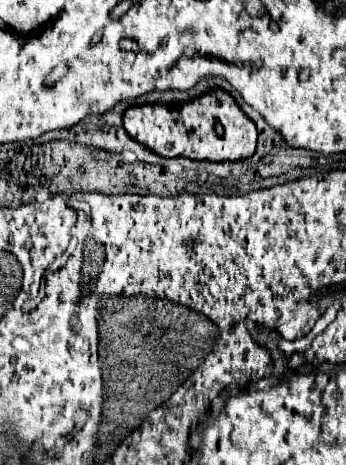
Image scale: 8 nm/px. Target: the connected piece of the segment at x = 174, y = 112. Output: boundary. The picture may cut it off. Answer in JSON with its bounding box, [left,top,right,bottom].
[123,90,257,162]

